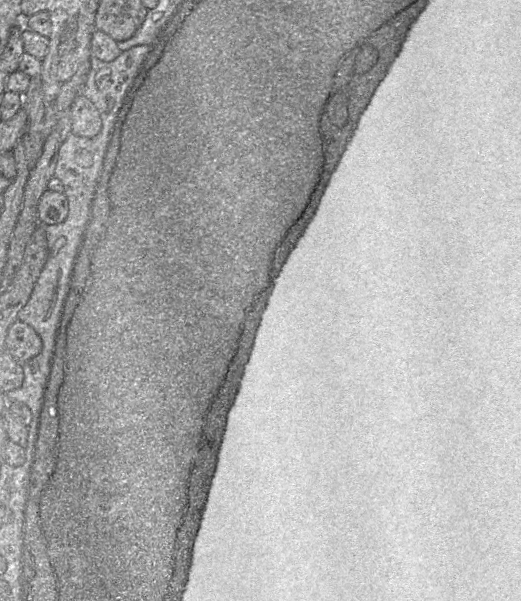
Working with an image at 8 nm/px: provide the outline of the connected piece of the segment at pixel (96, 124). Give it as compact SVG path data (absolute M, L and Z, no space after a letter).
M82 92L79 93L71 106L72 132L74 134L93 137L102 128L101 114Z

